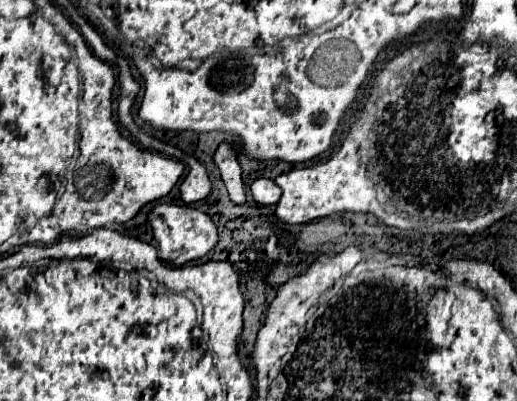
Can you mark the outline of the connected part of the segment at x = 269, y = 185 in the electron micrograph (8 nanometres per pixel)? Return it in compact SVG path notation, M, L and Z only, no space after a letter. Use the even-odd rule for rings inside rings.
M266 177L252 181L250 191L252 191L254 201L260 203L260 205L274 205L274 203L278 203L278 199L282 195L280 187L272 179L266 179Z

